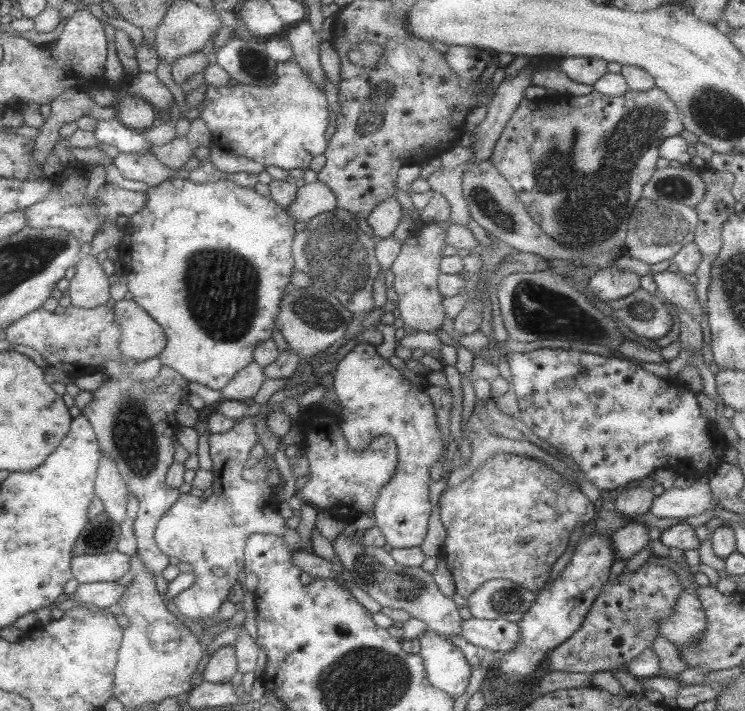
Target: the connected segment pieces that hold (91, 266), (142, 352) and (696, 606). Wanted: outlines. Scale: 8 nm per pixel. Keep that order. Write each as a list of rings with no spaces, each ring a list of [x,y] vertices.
[[[88,255],[78,265],[75,277],[70,281],[69,294],[72,304],[84,308],[113,303],[112,282],[98,257]]]
[[[134,298],[115,304],[116,320],[122,327],[122,354],[142,363],[160,357],[169,344],[164,326]]]
[[[682,592],[670,617],[659,624],[659,634],[680,646],[695,643],[707,623],[707,615],[696,594]]]

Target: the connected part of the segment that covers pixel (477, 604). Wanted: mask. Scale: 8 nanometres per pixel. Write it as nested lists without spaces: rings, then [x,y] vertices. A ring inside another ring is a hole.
[[[498,577],[474,590],[468,598],[468,608],[477,619],[506,619],[517,623],[534,605],[536,596],[517,582]]]

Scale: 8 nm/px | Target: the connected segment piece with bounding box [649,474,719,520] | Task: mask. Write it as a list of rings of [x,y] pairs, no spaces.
[[[702,474],[700,477],[694,478],[694,484],[689,488],[682,489],[672,487],[670,490],[664,491],[652,502],[649,510],[650,514],[654,514],[654,516],[658,518],[677,518],[684,520],[689,516],[696,516],[708,510],[719,508],[719,506],[715,504],[715,500],[711,497],[708,476],[708,474]]]

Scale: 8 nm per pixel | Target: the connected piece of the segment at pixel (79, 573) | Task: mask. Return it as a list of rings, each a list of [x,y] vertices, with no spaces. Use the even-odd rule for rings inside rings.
[[[118,550],[103,555],[80,555],[73,559],[73,571],[80,584],[117,581],[133,570],[133,555]]]

